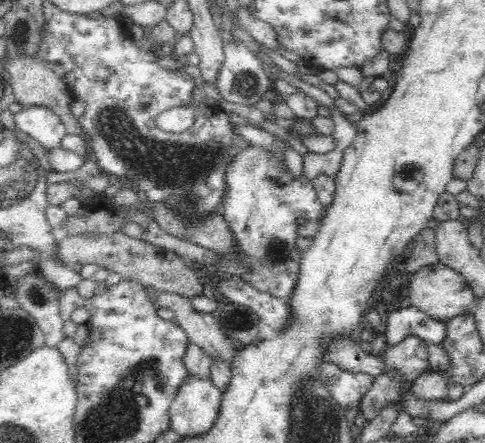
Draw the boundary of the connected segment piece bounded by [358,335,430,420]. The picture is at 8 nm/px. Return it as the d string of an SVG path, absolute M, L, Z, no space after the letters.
M410 335L406 336L398 346L388 346L383 354L379 355L383 359L384 372L374 377L372 386L360 396L360 402L358 402L358 412L364 418L372 420L382 408L399 401L400 388L410 386L422 372L428 371L429 345L429 342L422 340L420 337Z

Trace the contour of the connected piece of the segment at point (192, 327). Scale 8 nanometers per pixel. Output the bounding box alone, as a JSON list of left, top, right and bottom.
[147,290,239,363]

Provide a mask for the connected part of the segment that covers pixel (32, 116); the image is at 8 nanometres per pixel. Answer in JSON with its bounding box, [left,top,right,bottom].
[14,106,67,151]

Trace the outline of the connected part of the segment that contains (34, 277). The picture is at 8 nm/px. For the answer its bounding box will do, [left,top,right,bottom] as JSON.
[12,269,65,346]

